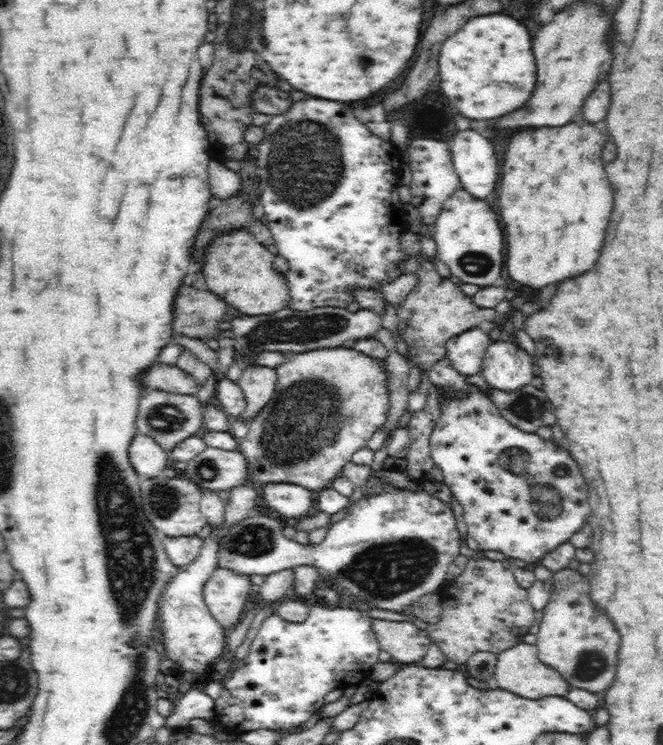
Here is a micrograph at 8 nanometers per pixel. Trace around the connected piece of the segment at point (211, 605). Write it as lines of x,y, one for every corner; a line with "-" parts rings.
218,568
208,578
206,586
204,586
204,603
210,611
210,615
214,617
224,629
235,626
244,616
244,607
250,601
250,593
252,592
252,583
248,575
238,575
226,569

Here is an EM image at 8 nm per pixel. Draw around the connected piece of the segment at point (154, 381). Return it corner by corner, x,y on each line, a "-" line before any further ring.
160,362
143,372
138,381
142,387
146,388
146,391
155,388
174,394
196,395
196,392
202,387
195,382
193,376
184,373
179,367
166,366

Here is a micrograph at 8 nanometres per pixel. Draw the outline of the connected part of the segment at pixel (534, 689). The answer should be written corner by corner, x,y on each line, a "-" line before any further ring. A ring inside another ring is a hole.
524,642
497,655
492,684
494,687
509,690
514,694
531,700
549,696
565,697
571,689
571,686
560,676
557,670
544,664
538,658
537,647
534,644
526,644

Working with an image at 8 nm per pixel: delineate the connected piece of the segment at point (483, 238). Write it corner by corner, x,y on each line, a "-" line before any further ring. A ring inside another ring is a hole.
460,187
443,202
434,224
432,238
436,243
436,256
442,260
452,276
464,284
489,287
500,278
504,266
504,232
498,214
486,200
473,197

